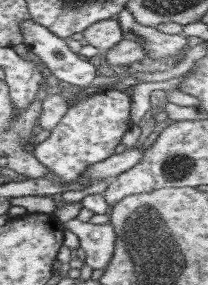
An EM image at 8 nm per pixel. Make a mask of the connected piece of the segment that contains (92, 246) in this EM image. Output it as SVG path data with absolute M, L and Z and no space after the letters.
M78 218L63 222L64 228L79 237L80 247L88 255L86 265L92 269L106 269L115 251L114 232L110 223L93 224Z

